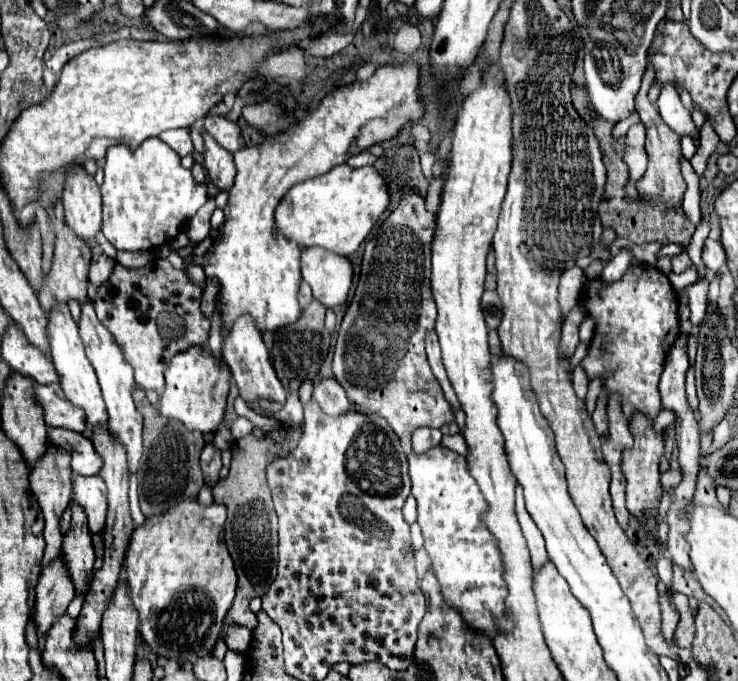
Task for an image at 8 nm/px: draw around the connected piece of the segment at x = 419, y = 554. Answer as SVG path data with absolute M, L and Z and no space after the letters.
M424 547L418 549L418 551L414 553L414 557L416 557L416 571L418 571L418 577L422 579L424 571L430 567L430 557L428 557L428 553L426 553Z

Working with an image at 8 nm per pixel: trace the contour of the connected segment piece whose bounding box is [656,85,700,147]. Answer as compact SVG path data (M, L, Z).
M660 85L660 97L658 97L658 113L664 119L664 123L678 135L686 135L694 141L694 145L698 147L698 139L700 139L700 131L694 125L690 111L682 105L678 91L674 91L674 87L670 85Z

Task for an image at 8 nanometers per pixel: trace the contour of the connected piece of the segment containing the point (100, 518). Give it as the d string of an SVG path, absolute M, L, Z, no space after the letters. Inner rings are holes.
M76 477L74 499L86 509L90 533L100 533L106 523L106 485L102 477Z

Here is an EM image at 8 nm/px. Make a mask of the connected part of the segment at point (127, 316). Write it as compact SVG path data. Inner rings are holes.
M156 259L154 263L148 263L138 269L126 269L122 265L116 265L110 279L98 287L98 293L94 297L96 315L104 323L104 327L114 335L116 343L120 345L126 361L134 367L134 379L142 389L164 389L164 369L168 367L170 359L188 349L190 345L206 343L208 331L210 331L210 319L200 311L200 297L202 289L198 283L192 283L186 269L174 269L168 259Z

